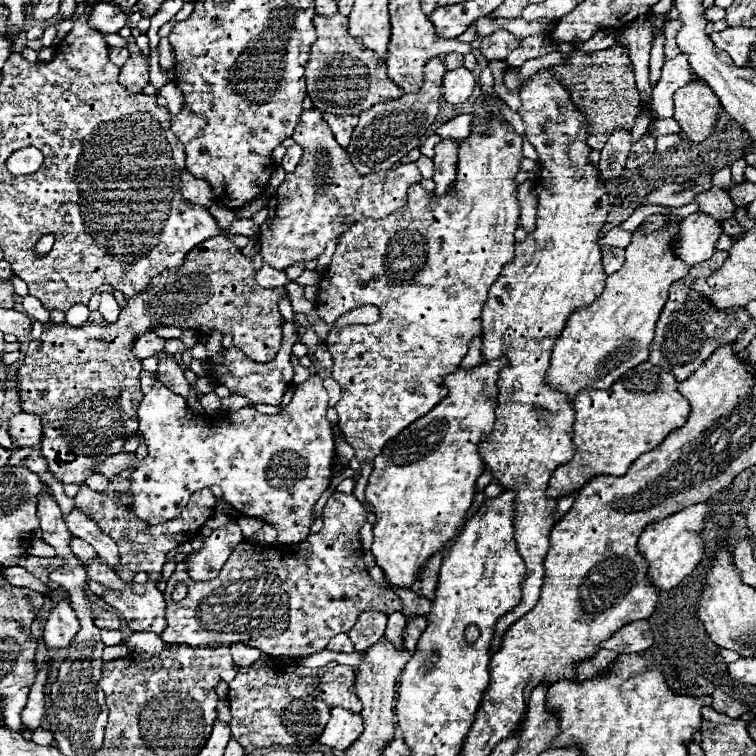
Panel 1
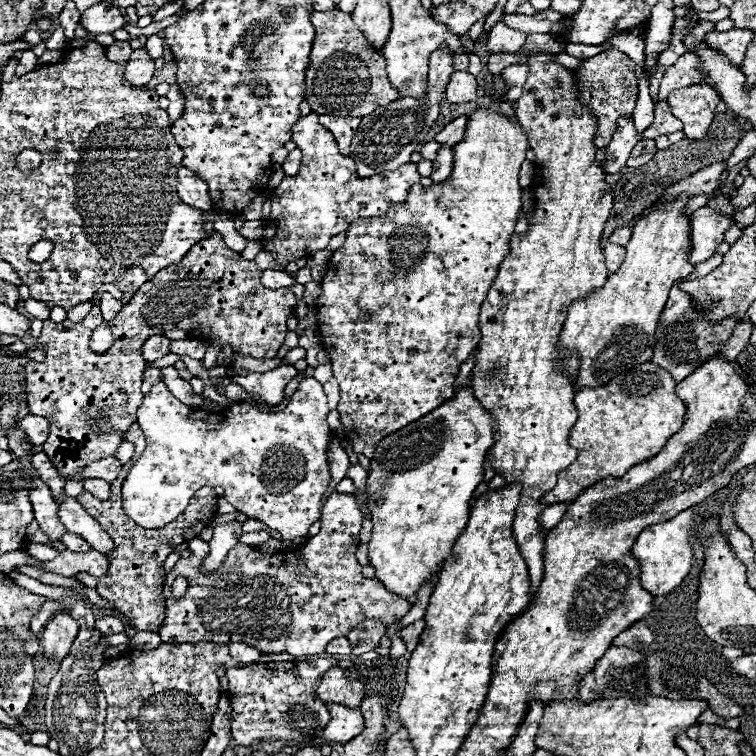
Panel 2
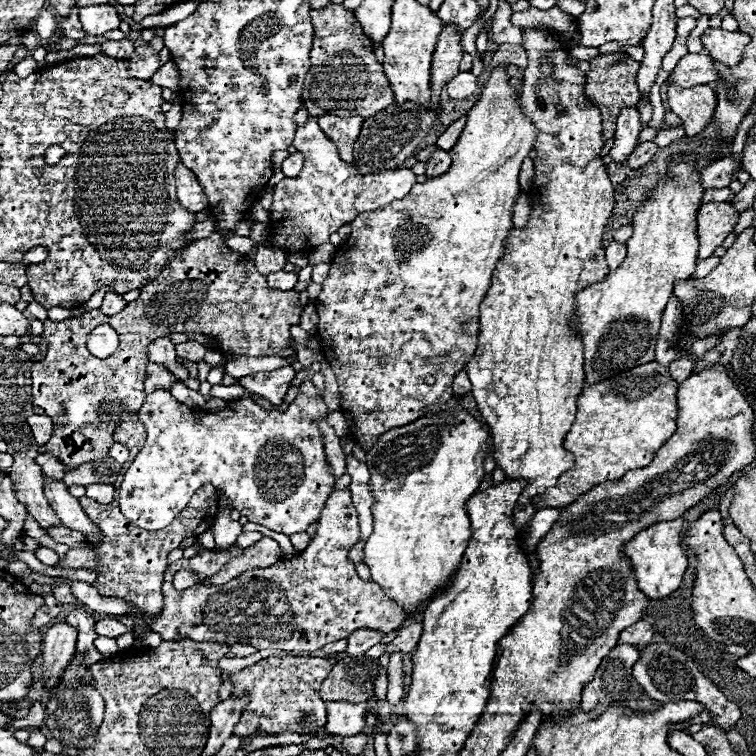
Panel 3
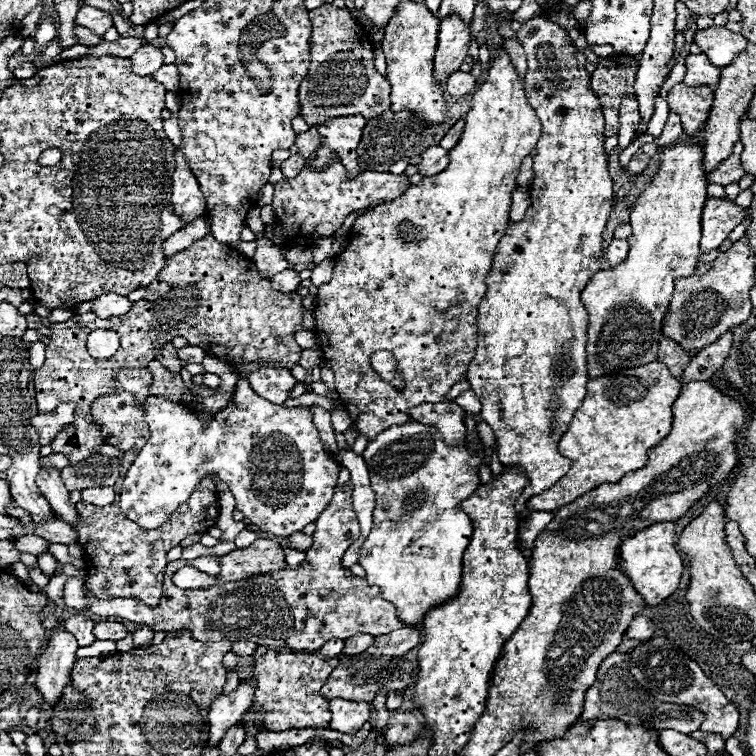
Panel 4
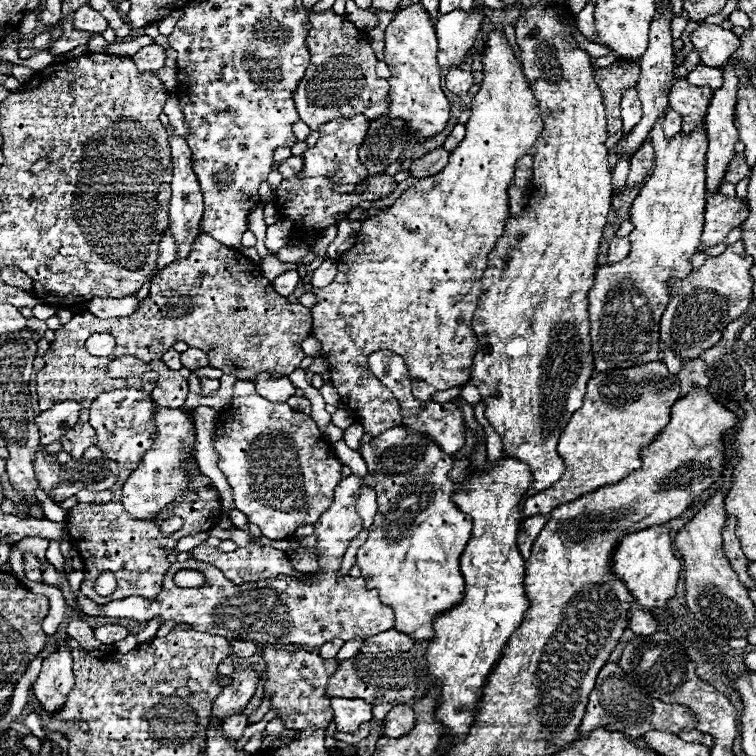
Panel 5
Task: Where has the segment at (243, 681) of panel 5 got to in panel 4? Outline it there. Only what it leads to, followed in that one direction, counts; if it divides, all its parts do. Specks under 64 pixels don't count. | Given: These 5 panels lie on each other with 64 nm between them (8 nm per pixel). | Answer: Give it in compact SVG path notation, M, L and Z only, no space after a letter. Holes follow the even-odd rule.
M240 682L236 690L228 692L228 694L220 694L208 712L208 724L210 724L210 740L208 744L214 746L222 740L222 736L226 734L226 728L230 728L230 724L236 724L238 720L242 720L244 712L252 706L252 698L254 698L254 690L256 686L252 682Z

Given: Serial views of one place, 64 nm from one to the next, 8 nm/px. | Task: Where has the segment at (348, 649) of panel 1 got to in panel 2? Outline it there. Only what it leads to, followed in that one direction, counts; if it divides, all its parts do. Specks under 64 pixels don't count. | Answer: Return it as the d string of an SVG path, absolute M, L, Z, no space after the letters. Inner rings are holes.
M338 638L338 640L332 640L328 646L326 646L326 654L350 654L350 642L348 638Z

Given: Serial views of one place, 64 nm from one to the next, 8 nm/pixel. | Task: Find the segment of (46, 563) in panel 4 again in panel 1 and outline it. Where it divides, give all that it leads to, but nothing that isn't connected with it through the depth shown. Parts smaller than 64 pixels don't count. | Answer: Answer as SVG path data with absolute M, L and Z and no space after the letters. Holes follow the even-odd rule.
M34 540L34 542L28 546L26 552L32 554L32 556L38 556L38 558L54 558L54 556L56 556L56 550L50 548L50 546L48 546L46 542L42 542L42 540Z

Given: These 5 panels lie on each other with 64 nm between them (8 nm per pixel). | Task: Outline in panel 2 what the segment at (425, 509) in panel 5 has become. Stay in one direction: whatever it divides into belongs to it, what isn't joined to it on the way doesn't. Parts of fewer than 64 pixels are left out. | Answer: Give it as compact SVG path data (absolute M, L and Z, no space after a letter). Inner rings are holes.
M458 388L456 390L456 396L452 400L446 400L440 408L432 410L430 414L422 416L420 420L392 432L386 436L386 440L382 440L378 446L376 446L376 452L374 452L374 458L370 460L370 476L368 476L368 482L366 482L366 494L368 494L368 508L372 512L372 522L374 522L374 530L372 530L372 540L368 542L368 558L370 558L370 566L376 570L376 580L380 580L384 584L384 588L392 594L398 594L400 598L404 600L414 600L418 590L434 580L434 576L438 576L438 572L442 570L442 566L452 558L452 548L456 544L456 540L460 538L460 534L466 530L466 524L468 524L468 508L470 508L470 500L472 500L472 494L476 490L476 486L484 480L484 460L486 460L486 452L488 448L492 446L492 416L478 404L478 400L474 398L472 394L472 388Z

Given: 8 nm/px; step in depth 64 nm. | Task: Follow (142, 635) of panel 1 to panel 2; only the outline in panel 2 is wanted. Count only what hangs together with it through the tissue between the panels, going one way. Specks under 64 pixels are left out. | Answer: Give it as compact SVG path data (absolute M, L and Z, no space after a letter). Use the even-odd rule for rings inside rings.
M138 632L132 640L130 640L130 648L142 648L142 650L150 650L150 648L158 648L160 646L160 636L156 632Z

